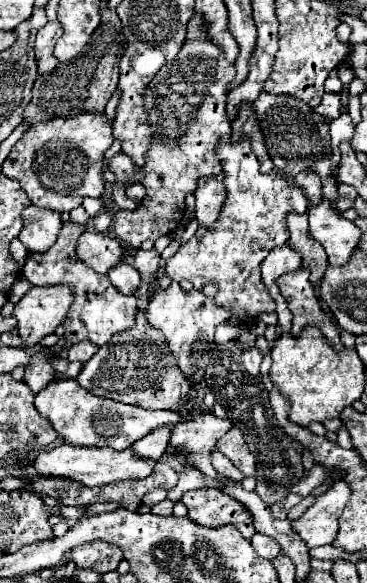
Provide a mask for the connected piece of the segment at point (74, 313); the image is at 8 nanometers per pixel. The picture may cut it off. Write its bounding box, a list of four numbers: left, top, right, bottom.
[23,220,137,346]

